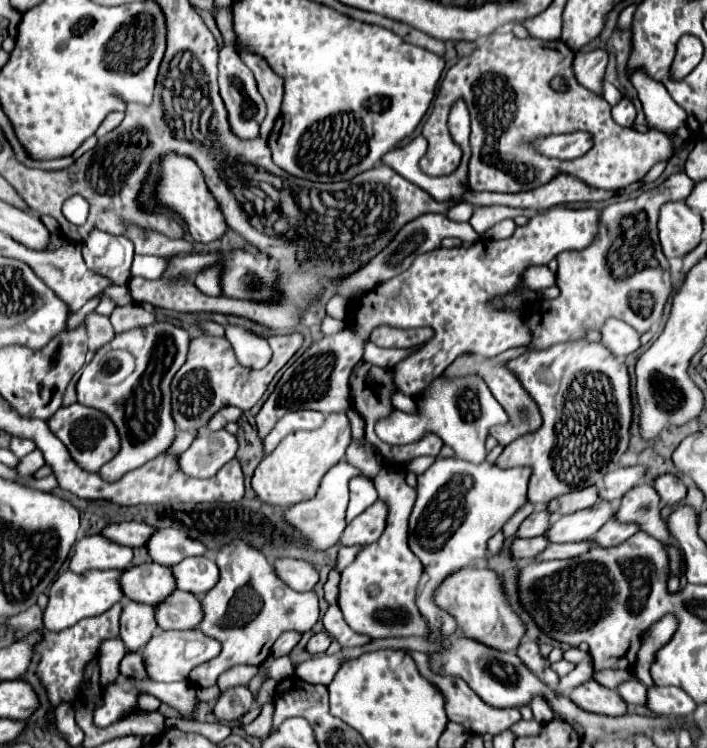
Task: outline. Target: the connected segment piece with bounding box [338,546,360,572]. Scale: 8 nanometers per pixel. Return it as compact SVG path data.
M342 546L340 548L340 560L338 560L338 570L340 572L344 570L344 566L348 566L354 560L358 550L360 550L360 546Z

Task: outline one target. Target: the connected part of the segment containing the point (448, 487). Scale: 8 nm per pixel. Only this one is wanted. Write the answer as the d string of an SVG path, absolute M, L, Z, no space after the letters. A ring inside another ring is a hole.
M436 458L434 464L424 474L418 476L418 488L416 488L418 498L408 520L408 546L420 558L420 562L424 564L424 570L430 576L426 586L420 586L416 594L416 606L418 606L420 616L426 620L426 626L432 636L444 640L456 632L456 622L444 610L436 610L436 604L432 602L434 590L438 588L440 580L448 576L448 572L470 566L474 558L486 558L486 542L498 530L502 530L504 522L528 500L526 498L528 476L530 476L528 468L500 470L496 464L490 464L490 462L472 464L458 458Z

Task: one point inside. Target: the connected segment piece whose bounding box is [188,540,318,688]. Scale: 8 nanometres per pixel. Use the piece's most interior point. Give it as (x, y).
(249, 607)

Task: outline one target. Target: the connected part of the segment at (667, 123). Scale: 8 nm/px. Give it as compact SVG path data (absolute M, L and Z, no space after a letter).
M640 68L630 74L630 82L638 92L646 120L652 128L662 130L664 134L674 134L676 128L686 124L686 112L670 98L664 84L656 82Z

